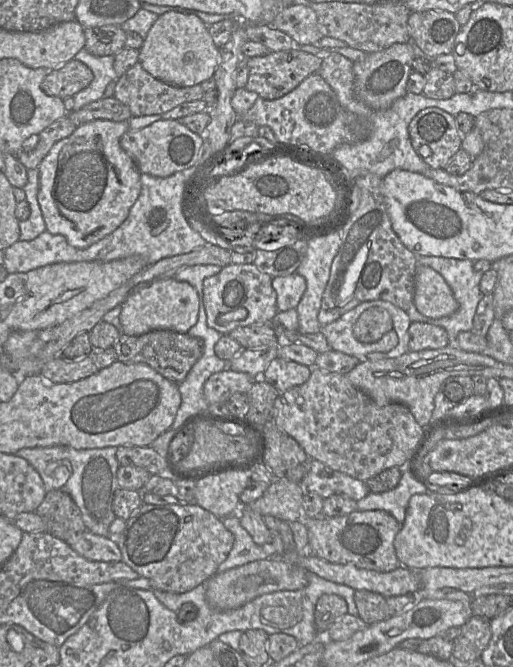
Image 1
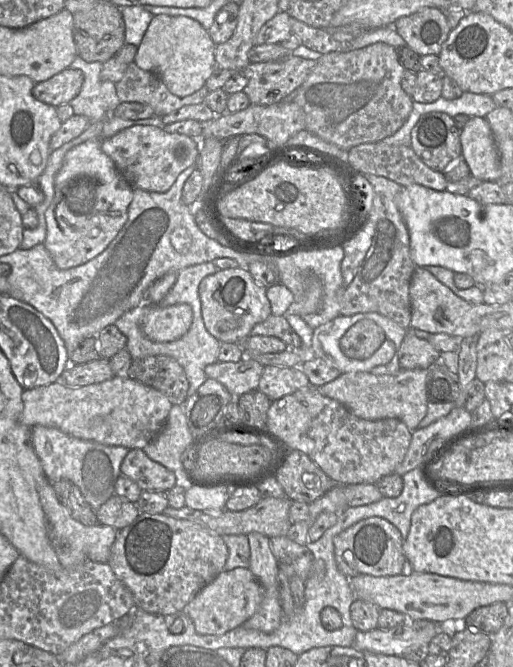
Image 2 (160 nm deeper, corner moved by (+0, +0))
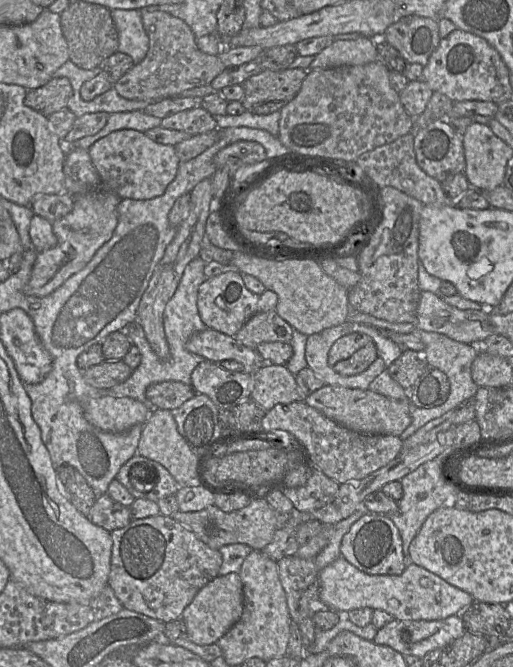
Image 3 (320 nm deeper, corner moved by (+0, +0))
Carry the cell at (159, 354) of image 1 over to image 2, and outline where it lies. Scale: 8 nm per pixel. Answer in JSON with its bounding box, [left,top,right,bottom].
[123,356,189,405]

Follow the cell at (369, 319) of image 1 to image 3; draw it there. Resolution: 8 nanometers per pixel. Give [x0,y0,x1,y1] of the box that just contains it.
[328,332,377,376]

